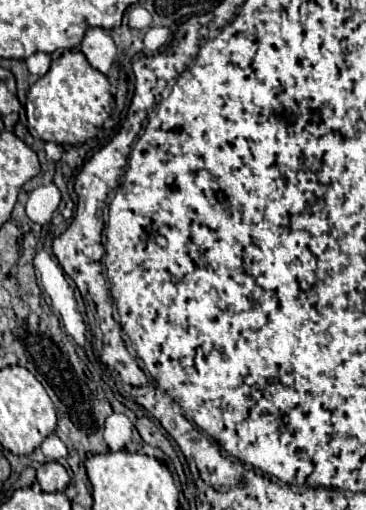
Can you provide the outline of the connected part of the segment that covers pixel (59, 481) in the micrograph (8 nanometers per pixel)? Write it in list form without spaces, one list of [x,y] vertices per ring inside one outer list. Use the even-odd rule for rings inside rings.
[[[48,461],[48,463],[42,463],[38,467],[38,475],[36,475],[42,491],[48,491],[48,493],[54,493],[54,491],[62,491],[68,483],[70,483],[70,477],[68,477],[68,471],[56,463],[56,461]]]

